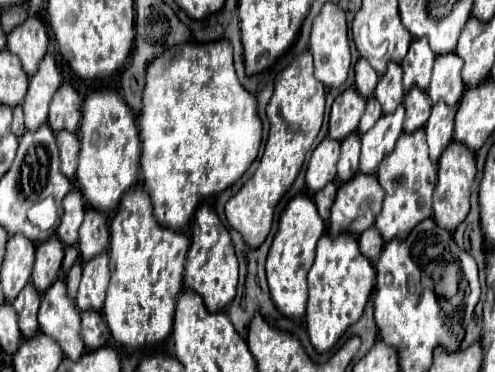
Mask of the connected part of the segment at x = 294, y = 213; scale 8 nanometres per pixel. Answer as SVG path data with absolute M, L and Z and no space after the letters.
M300 193L290 203L280 215L278 231L272 241L270 253L268 253L268 263L266 263L266 275L268 275L268 287L272 293L272 299L278 307L278 311L286 317L302 317L306 311L306 299L308 299L308 289L306 289L306 273L314 261L314 249L316 241L320 235L326 231L324 221L316 213L316 205L310 199L310 195Z

